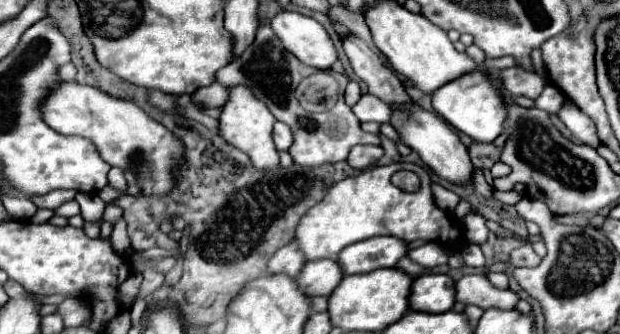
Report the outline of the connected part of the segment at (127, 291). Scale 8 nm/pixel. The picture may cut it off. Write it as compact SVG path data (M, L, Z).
M132 273L122 285L120 285L120 303L126 307L130 305L130 301L134 299L136 291L138 291L138 285L142 283L142 273Z

